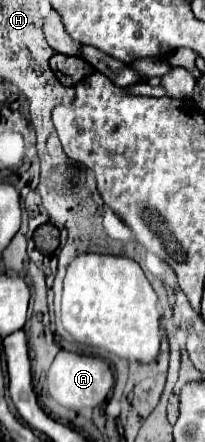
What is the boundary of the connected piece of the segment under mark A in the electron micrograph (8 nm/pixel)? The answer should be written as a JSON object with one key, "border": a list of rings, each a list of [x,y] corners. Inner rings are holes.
{"border":[[[59,351],[53,365],[49,367],[47,383],[49,383],[49,395],[57,403],[61,403],[63,407],[69,407],[69,409],[87,409],[89,407],[89,409],[93,409],[105,401],[115,379],[113,379],[113,371],[109,369],[109,365],[103,359],[85,357],[85,355],[77,355],[71,351]]]}

